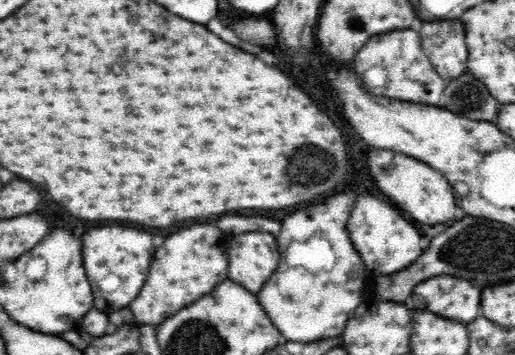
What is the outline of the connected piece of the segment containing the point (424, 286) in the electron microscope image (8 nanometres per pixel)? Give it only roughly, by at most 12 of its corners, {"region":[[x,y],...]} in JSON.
{"region":[[436,276],[414,288],[412,302],[450,320],[472,322],[480,290]]}

